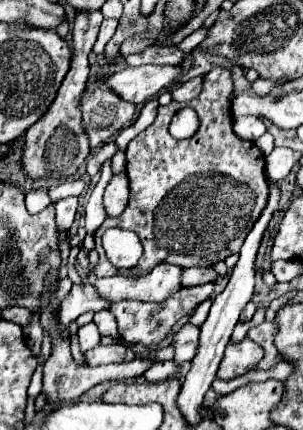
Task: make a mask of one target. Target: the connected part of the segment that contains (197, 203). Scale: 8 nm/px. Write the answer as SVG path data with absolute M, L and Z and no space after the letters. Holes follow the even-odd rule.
M213 68L203 76L203 90L197 98L159 106L155 122L129 142L125 170L131 178L131 198L121 216L105 218L95 232L99 262L93 274L97 278L115 274L145 276L161 262L181 268L213 266L231 254L239 254L249 230L267 204L269 184L263 152L253 142L235 136L231 128L231 92L233 80L229 70ZM185 106L197 110L201 128L189 140L175 140L169 134L169 120ZM111 226L131 228L143 242L143 256L135 268L117 270L105 258L101 234Z

